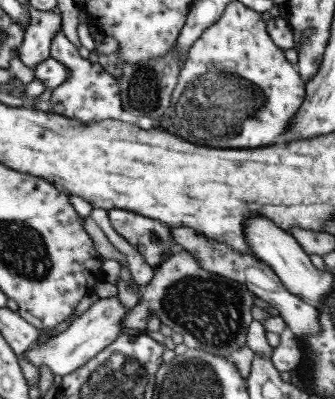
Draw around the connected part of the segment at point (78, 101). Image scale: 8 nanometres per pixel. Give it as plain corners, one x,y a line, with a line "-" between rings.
62,29
51,40
50,55
67,67
71,75
53,90
50,100
44,105
45,109
83,122
121,120
124,109
118,80
107,73
99,63
81,58
75,45
67,39

